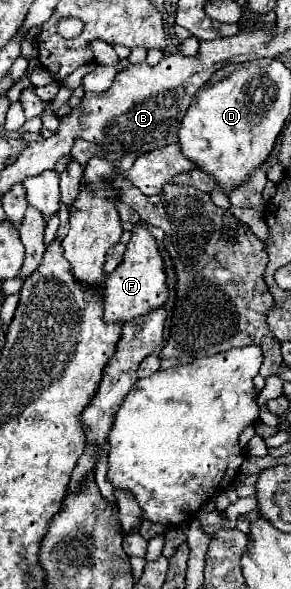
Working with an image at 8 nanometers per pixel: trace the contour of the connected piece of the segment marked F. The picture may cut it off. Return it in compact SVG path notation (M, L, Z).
M138 221L132 229L132 239L126 245L126 255L120 267L106 277L106 293L104 293L104 319L106 321L132 321L140 319L148 311L160 307L168 299L168 283L166 283L166 267L156 245L154 235L146 229L142 221Z

